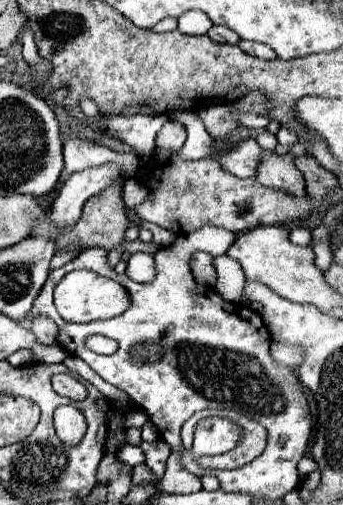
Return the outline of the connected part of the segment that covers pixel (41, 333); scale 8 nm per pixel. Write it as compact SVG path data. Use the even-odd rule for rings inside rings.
M38 316L38 318L34 318L30 330L32 330L32 334L38 338L38 342L42 342L44 346L56 344L58 326L54 326L54 324L50 322L50 318L46 318L46 316Z

